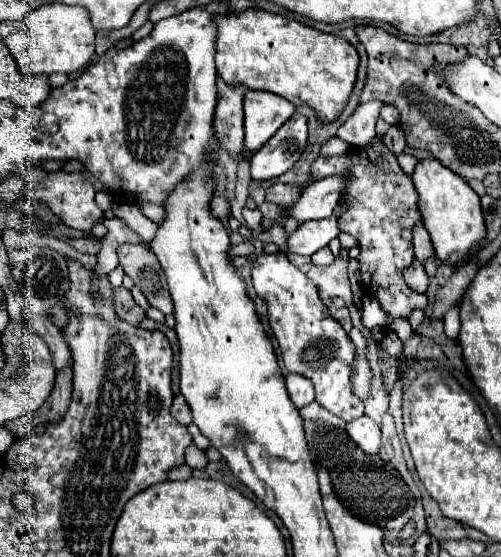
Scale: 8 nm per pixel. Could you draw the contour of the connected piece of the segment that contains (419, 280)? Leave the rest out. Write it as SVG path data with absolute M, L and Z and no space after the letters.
M415 259L415 261L405 269L403 277L405 277L405 283L407 283L413 291L425 293L425 289L427 289L427 273L425 273L425 269L423 269L423 265L421 265L419 259Z

